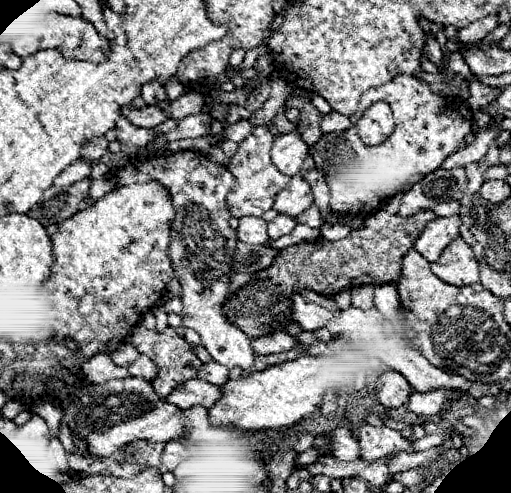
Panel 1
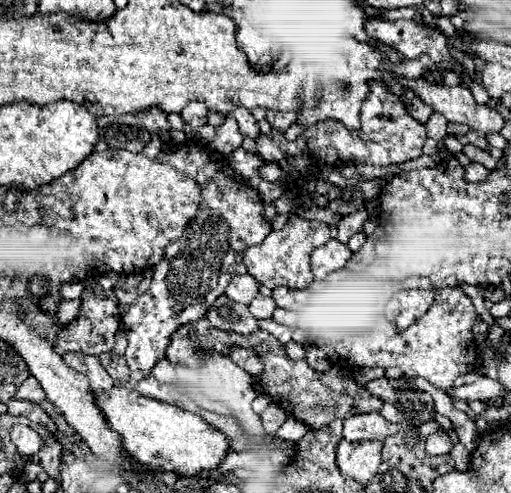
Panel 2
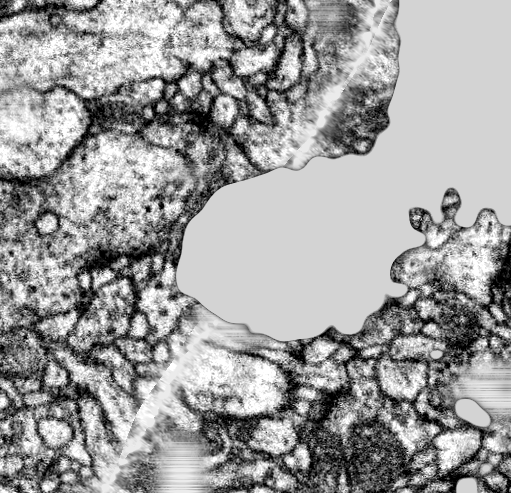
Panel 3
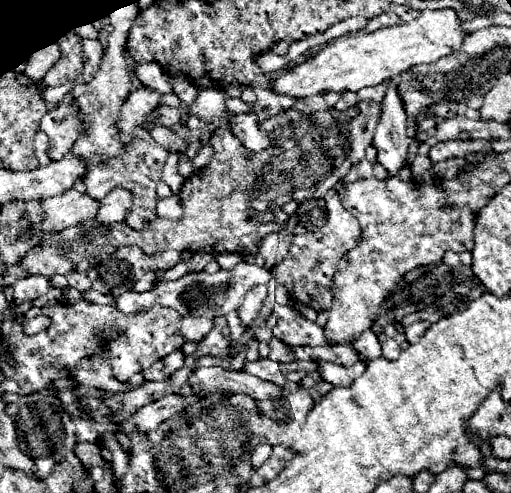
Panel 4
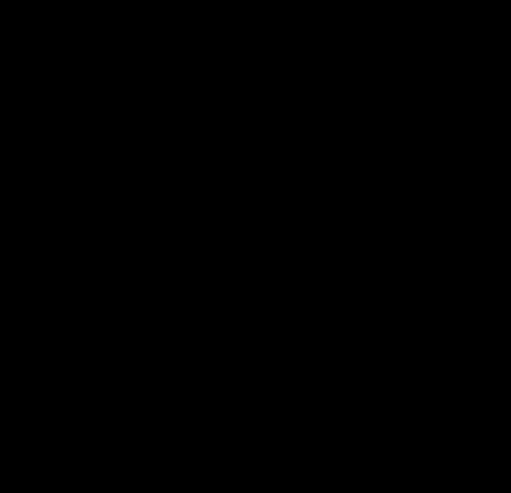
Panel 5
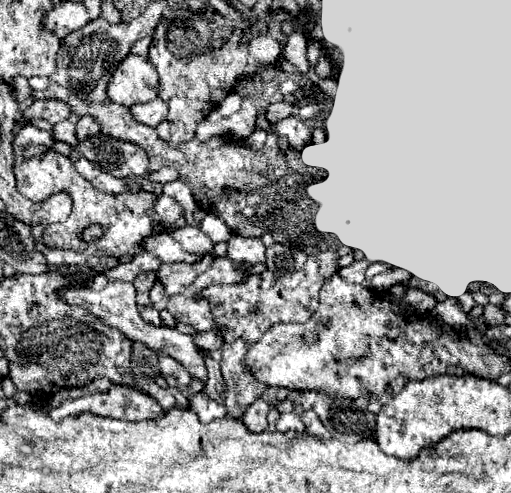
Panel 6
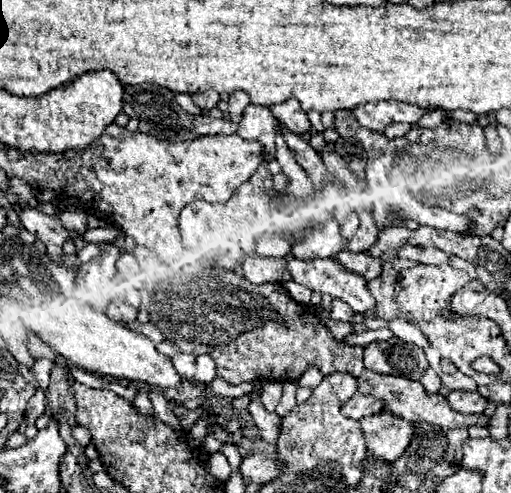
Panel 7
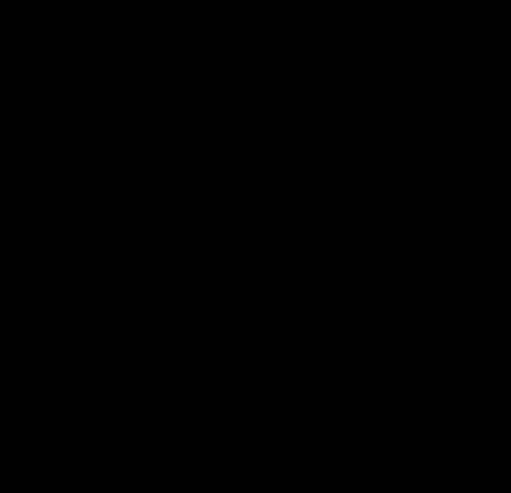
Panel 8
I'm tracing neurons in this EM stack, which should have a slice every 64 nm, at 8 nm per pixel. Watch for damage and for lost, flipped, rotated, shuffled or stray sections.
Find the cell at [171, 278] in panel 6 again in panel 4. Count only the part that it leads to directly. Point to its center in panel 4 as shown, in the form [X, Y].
[251, 303]

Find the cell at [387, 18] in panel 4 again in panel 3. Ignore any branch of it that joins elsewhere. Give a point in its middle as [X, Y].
[55, 378]

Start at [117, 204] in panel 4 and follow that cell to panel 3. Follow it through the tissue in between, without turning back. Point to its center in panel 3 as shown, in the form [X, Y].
[405, 348]

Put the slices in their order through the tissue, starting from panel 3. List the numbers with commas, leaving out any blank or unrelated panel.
3, 2, 1, 6, 7, 4

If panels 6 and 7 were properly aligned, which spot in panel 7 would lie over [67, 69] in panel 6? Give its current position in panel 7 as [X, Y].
[448, 444]

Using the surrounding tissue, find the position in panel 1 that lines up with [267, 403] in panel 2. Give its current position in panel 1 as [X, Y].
[348, 291]

